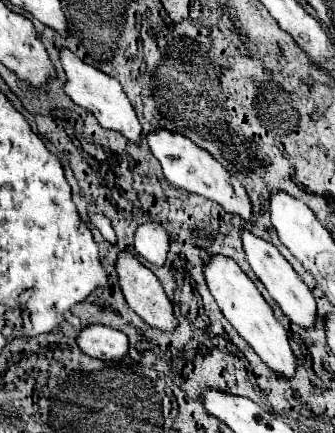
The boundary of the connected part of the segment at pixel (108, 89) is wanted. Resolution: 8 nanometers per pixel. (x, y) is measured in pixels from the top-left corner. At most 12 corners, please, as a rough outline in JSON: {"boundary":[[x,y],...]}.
{"boundary":[[60,49],[64,93],[106,129],[138,143],[120,83]]}

